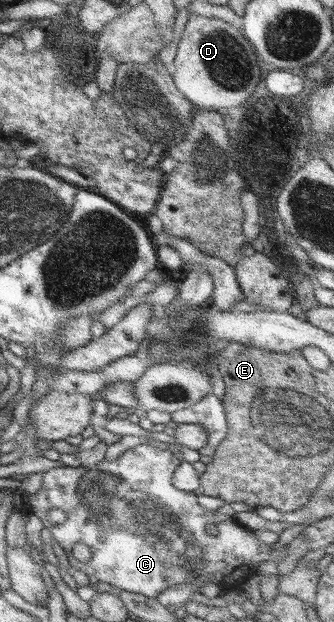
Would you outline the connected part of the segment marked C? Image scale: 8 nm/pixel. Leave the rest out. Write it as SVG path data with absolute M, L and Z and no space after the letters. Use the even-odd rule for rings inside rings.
M149 443L140 444L131 447L130 449L126 449L122 454L119 454L113 460L96 462L94 465L89 466L81 466L78 467L68 467L63 465L61 467L53 467L42 473L42 481L41 488L34 494L27 495L27 506L29 506L29 511L31 514L35 515L44 526L45 529L48 529L52 539L55 540L55 543L59 544L65 553L66 558L69 560L68 564L71 569L79 572L83 572L85 575L91 575L97 579L99 582L105 582L105 584L109 583L114 591L125 591L131 592L133 594L140 594L141 596L145 596L147 598L154 598L159 594L159 592L163 592L166 588L176 588L178 586L196 586L196 590L201 590L201 586L211 582L211 584L215 584L220 589L230 589L234 586L237 586L244 582L249 575L255 573L255 568L264 560L271 560L271 562L278 562L278 560L282 560L286 555L287 545L279 546L279 548L273 548L272 545L265 545L255 537L255 534L251 529L247 529L242 525L235 522L229 515L221 514L217 510L216 511L206 511L203 510L198 504L196 495L192 492L181 492L181 490L177 490L171 482L172 472L177 468L179 464L179 460L167 450L157 449L157 447L153 447ZM53 508L59 508L59 510L63 510L66 513L67 519L61 524L51 524L48 519L49 510L53 510ZM81 543L89 545L92 558L88 560L85 564L75 560L72 558L71 547L74 544Z

